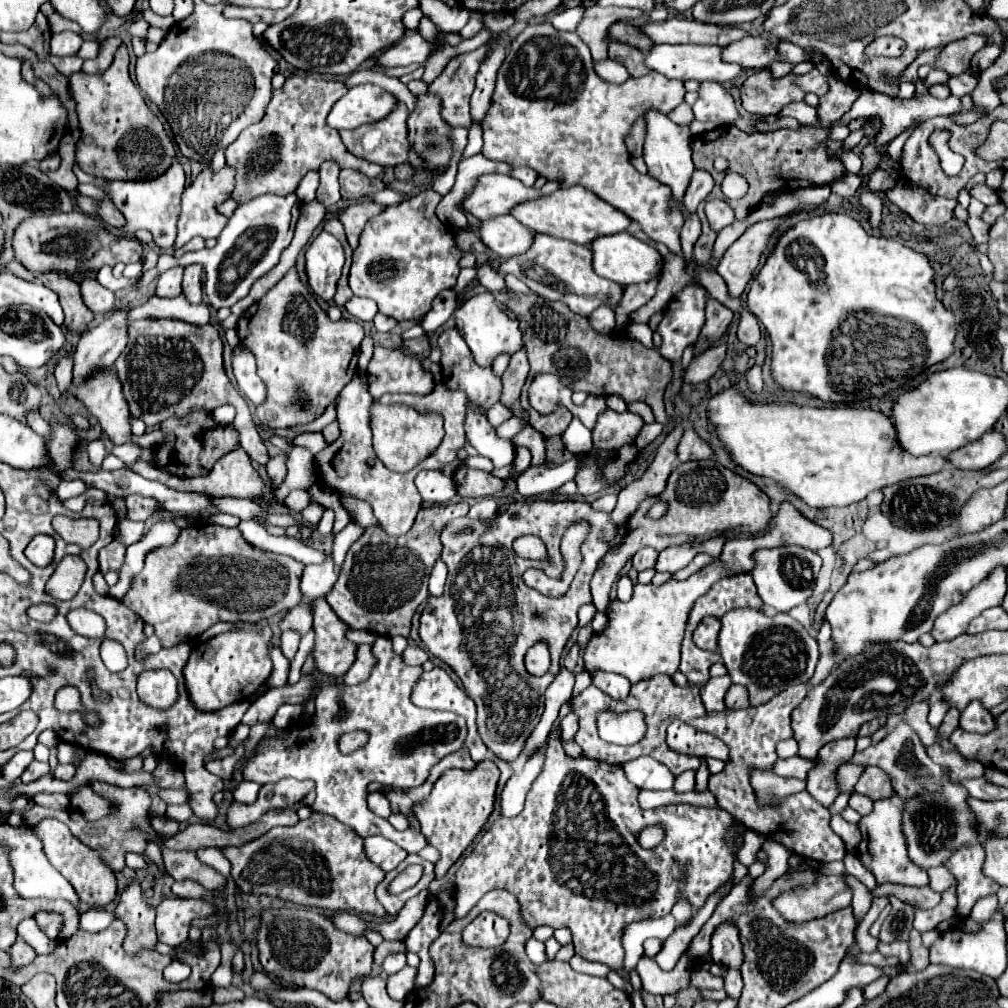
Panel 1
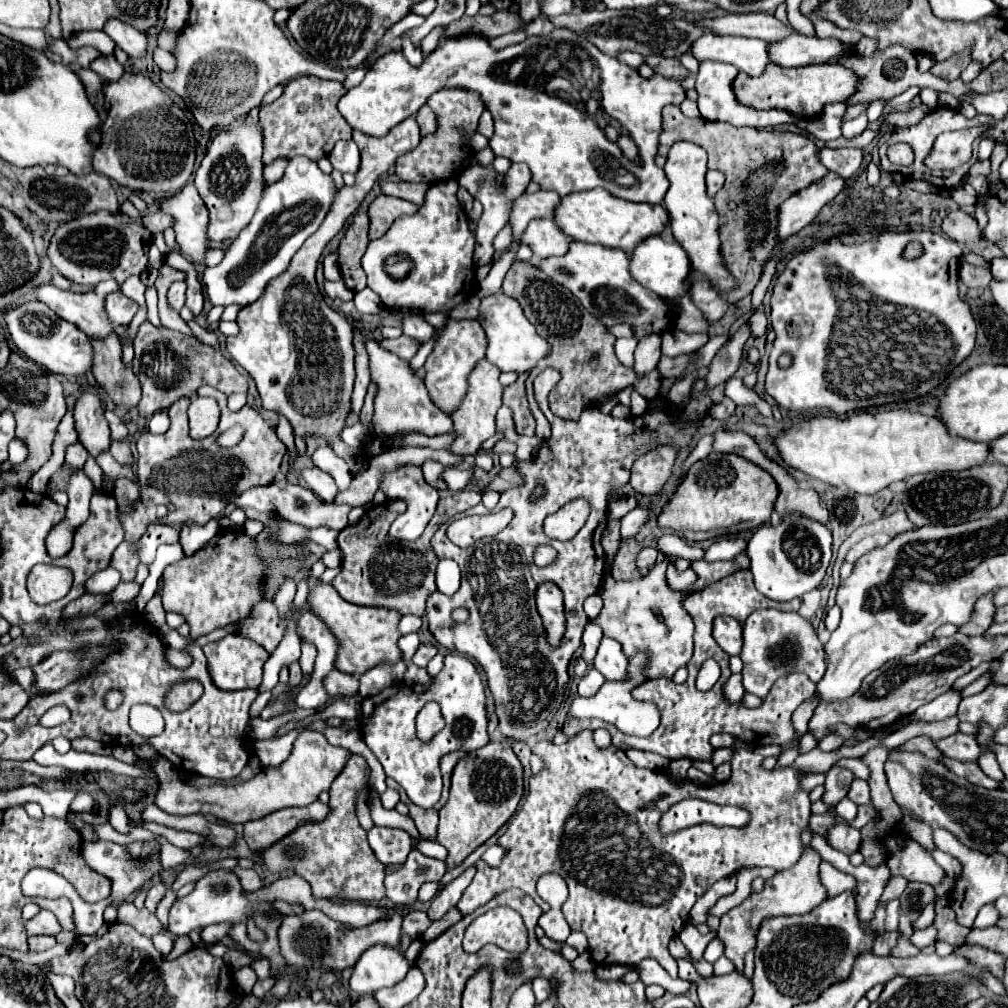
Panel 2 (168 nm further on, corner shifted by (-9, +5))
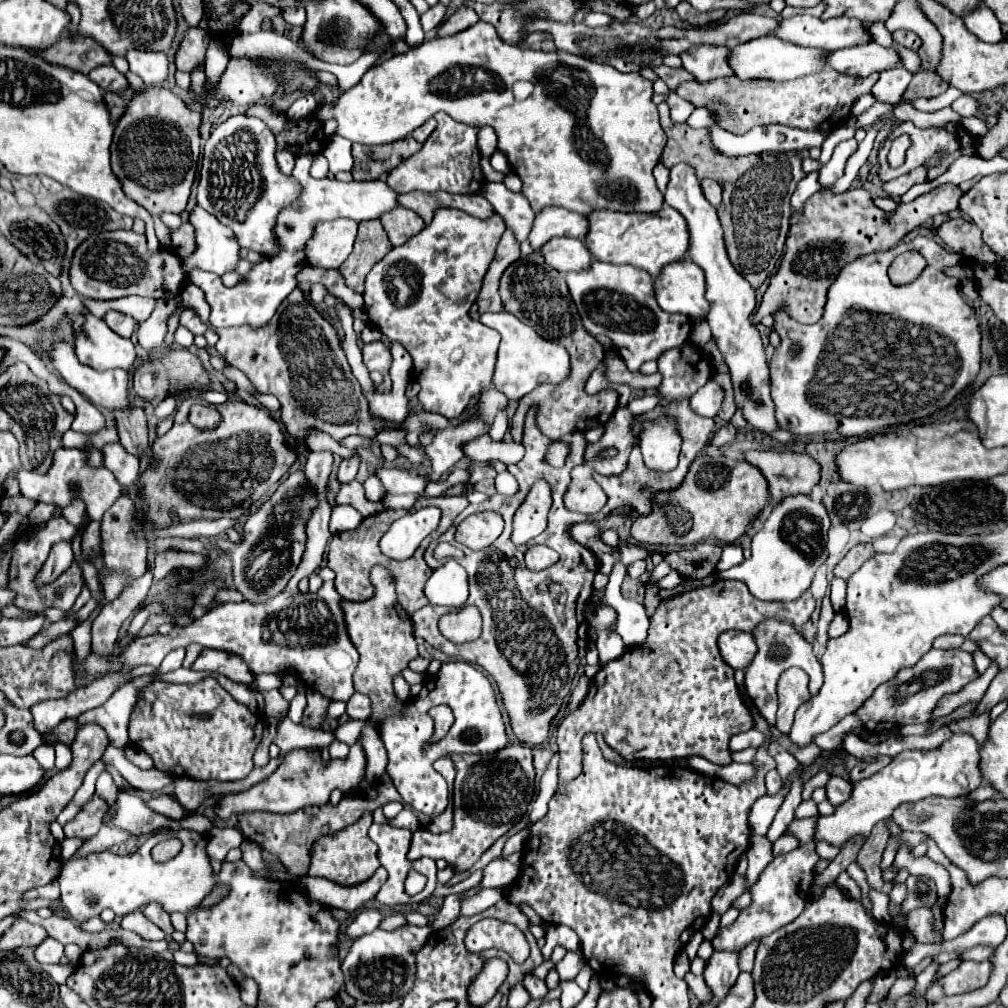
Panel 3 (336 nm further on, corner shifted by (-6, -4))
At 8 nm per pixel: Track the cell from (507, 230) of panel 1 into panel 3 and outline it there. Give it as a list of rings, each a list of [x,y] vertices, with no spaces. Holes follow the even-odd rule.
[[[552,237],[550,241],[546,241],[546,245],[538,249],[538,253],[546,261],[546,265],[562,273],[586,269],[592,263],[592,255],[584,247],[584,243],[570,237]]]

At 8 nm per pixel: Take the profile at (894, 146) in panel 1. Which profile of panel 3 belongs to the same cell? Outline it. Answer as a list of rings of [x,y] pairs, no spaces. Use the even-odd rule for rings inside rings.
[[[970,117],[970,119],[962,119],[960,121],[962,123],[962,127],[972,135],[972,137],[981,139],[982,135],[986,135],[988,133],[988,128],[986,125],[984,125],[984,121],[982,119],[974,119],[974,117]]]

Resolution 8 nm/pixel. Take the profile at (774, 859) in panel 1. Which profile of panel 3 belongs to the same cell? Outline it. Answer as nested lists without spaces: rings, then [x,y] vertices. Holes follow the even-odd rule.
[[[814,841],[814,845],[816,845],[816,853],[818,853],[822,859],[834,859],[834,857],[838,855],[838,851],[840,851],[840,849],[836,849],[834,845],[830,847],[826,841]]]

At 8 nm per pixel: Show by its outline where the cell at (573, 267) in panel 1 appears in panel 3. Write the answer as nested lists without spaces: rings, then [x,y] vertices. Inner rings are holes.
[[[592,261],[588,269],[570,271],[566,283],[586,331],[590,335],[608,335],[630,371],[638,371],[642,363],[684,345],[690,337],[692,321],[686,315],[662,311],[654,301],[652,277],[638,267]]]

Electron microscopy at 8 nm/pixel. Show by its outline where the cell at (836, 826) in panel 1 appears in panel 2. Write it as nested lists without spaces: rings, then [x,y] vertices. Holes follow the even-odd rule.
[[[843,798],[843,800],[835,806],[835,812],[837,812],[839,816],[843,816],[845,820],[853,820],[853,818],[857,816],[857,806],[855,806],[849,798]]]

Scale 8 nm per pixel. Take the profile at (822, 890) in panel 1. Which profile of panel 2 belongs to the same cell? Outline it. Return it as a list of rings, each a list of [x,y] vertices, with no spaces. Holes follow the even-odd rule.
[[[807,844],[805,854],[801,854],[801,860],[797,860],[797,864],[793,864],[793,868],[781,870],[775,876],[767,878],[765,886],[759,894],[753,892],[745,902],[741,902],[733,910],[729,910],[725,916],[721,916],[721,926],[717,930],[717,938],[725,946],[725,956],[735,962],[737,972],[743,972],[743,956],[755,948],[755,936],[757,936],[763,920],[773,918],[773,916],[807,914],[827,898],[825,888],[819,880],[819,862],[821,862],[819,852]]]

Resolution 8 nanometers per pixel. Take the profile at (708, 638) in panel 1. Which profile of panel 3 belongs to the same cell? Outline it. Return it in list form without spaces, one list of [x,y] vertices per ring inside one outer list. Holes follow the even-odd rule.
[[[744,631],[722,633],[718,637],[718,647],[720,647],[724,661],[734,669],[744,669],[756,653],[752,633],[744,633]]]

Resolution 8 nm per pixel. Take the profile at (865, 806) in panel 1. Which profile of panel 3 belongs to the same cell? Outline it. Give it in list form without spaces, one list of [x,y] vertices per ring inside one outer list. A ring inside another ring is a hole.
[[[832,775],[830,781],[828,781],[828,785],[826,785],[828,801],[832,805],[836,805],[836,807],[850,799],[850,791],[852,791],[852,783],[846,781],[846,779],[842,779],[842,777],[836,777],[836,775]]]

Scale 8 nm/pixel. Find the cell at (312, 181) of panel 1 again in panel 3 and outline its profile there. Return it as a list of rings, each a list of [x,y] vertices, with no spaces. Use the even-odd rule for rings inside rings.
[[[322,153],[320,155],[314,155],[310,173],[312,173],[314,179],[324,179],[328,175],[328,161],[326,161],[326,157]]]

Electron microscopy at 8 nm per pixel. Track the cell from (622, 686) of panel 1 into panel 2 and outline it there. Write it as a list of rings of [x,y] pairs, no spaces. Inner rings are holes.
[[[601,638],[601,646],[595,656],[595,668],[607,680],[623,680],[627,676],[627,662],[629,660],[617,640]]]

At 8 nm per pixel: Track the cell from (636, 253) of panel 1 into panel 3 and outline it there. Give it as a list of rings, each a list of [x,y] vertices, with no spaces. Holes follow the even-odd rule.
[[[690,259],[672,261],[672,263],[664,265],[662,271],[654,277],[652,285],[654,285],[654,297],[666,313],[680,313],[680,315],[686,315],[686,317],[692,317],[692,319],[706,317],[708,301],[704,297],[704,291],[706,291],[704,271],[696,263],[692,263]]]

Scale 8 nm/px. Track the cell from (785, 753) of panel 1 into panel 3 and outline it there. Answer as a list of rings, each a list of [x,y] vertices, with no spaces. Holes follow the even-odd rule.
[[[776,769],[768,771],[768,775],[766,775],[766,789],[768,789],[770,795],[778,793],[780,787],[782,787],[782,783],[784,783],[784,781],[782,781],[782,777],[780,777],[780,773],[778,773]]]

